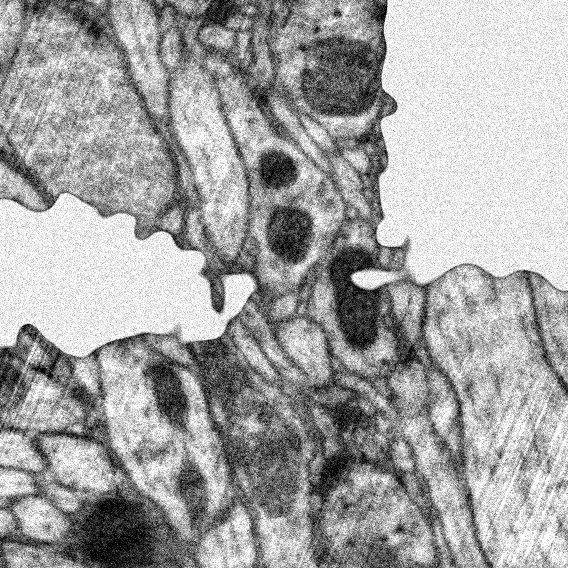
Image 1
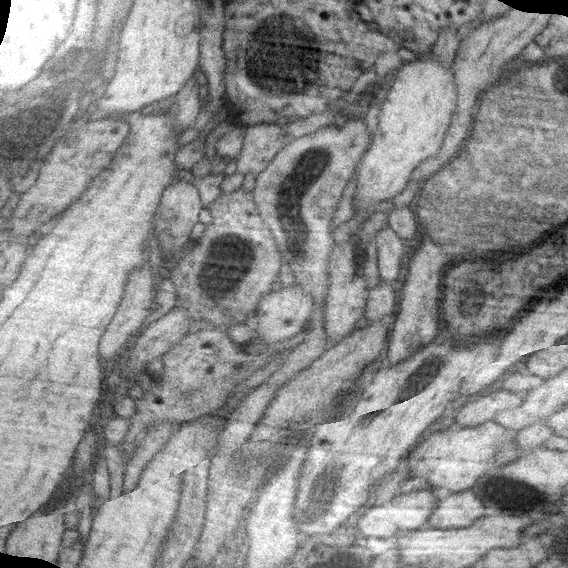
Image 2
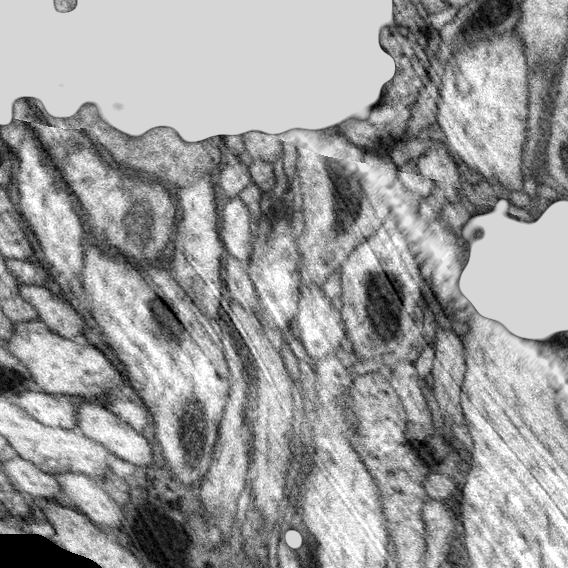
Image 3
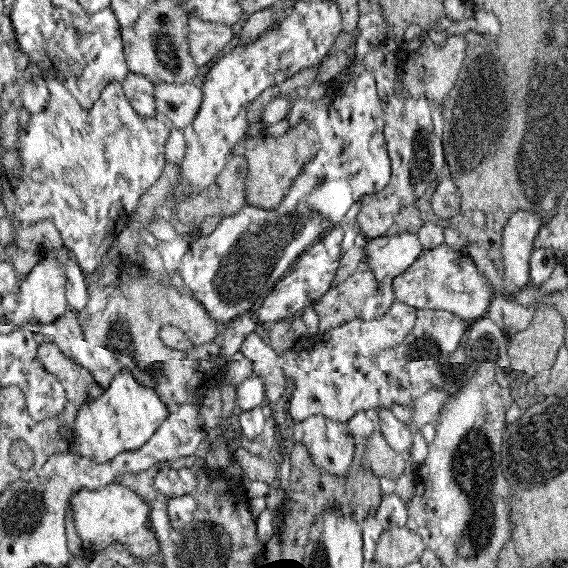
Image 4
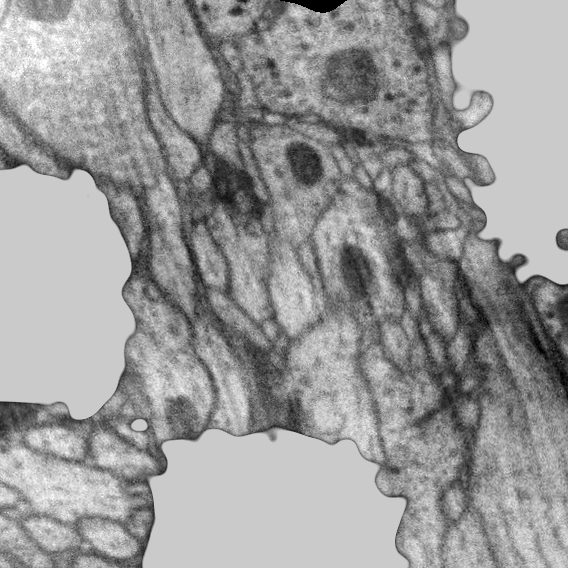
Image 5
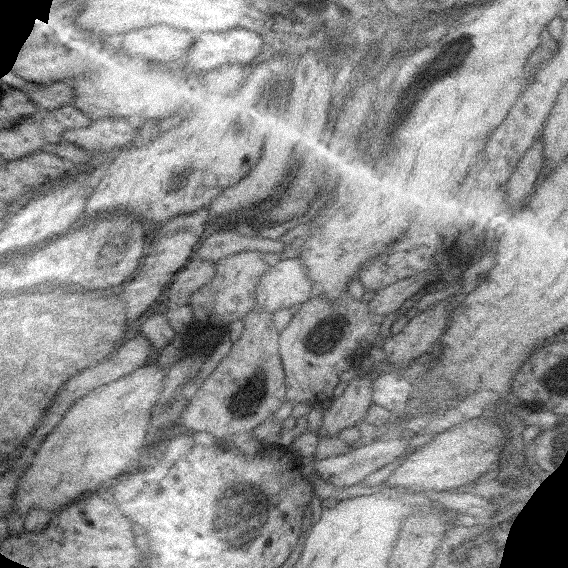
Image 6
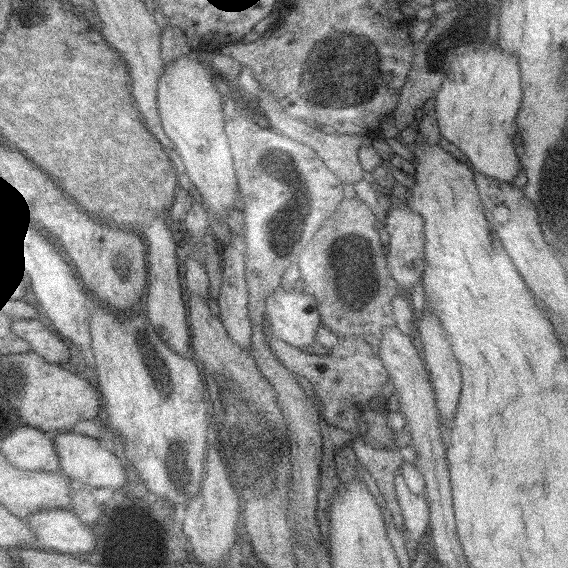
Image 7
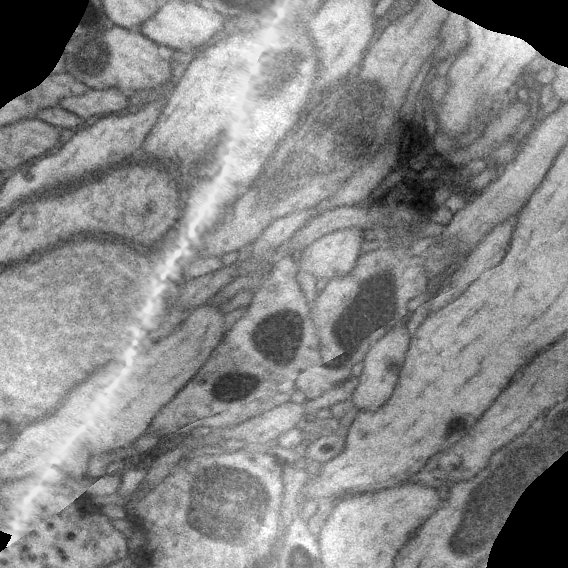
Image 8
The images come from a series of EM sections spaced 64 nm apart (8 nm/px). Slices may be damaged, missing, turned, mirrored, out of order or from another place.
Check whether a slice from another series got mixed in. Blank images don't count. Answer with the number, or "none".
4

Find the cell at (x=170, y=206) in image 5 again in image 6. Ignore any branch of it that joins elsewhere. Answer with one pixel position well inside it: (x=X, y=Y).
(x=174, y=248)

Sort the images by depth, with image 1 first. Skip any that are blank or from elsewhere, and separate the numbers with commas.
1, 8, 7, 2, 3, 6, 5

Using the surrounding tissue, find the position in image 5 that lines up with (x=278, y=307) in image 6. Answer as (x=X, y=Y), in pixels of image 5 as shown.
(x=298, y=277)

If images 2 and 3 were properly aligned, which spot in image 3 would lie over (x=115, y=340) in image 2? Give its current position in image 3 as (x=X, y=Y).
(x=456, y=434)

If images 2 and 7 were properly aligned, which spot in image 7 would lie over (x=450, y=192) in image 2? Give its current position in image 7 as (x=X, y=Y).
(x=149, y=163)

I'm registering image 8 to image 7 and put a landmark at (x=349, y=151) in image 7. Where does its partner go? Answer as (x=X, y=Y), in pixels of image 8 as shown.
(x=274, y=437)

